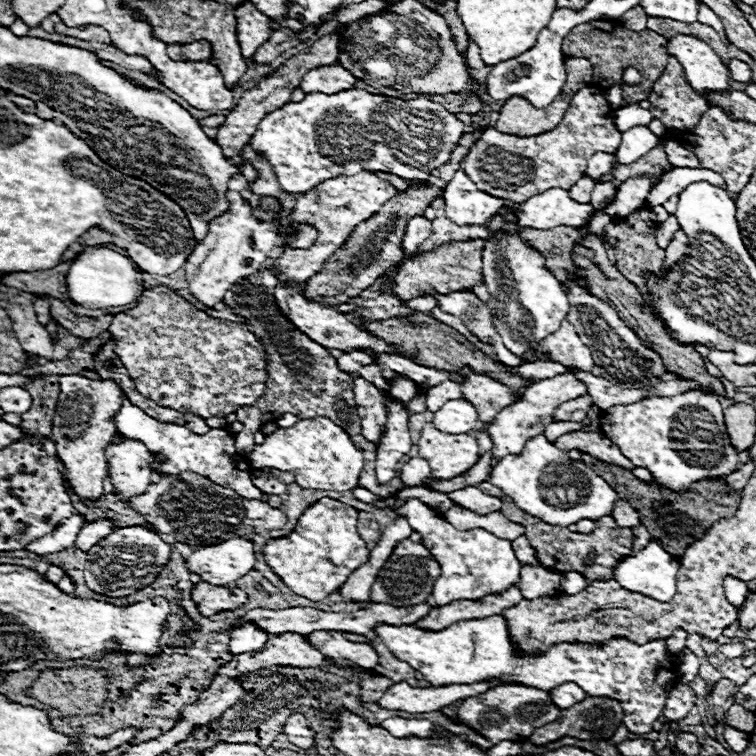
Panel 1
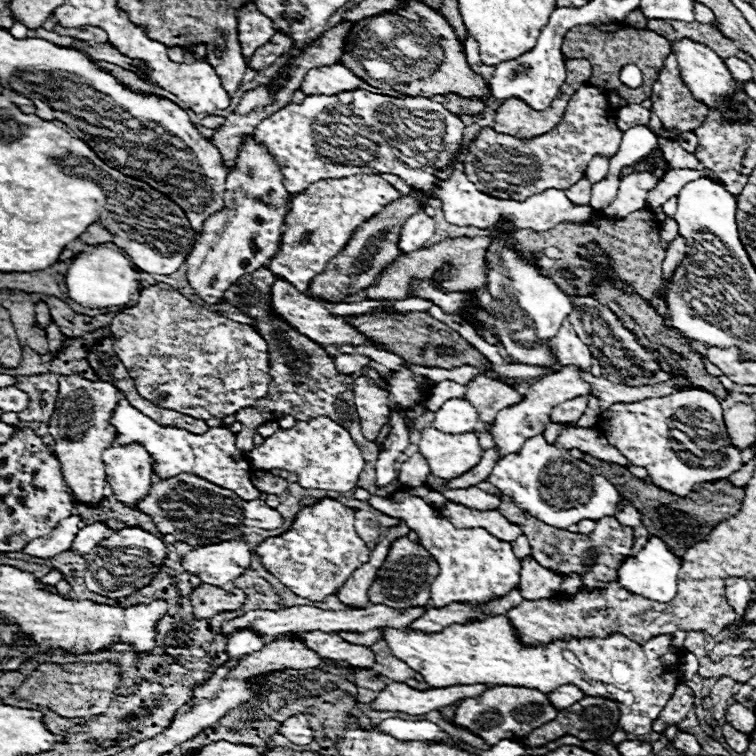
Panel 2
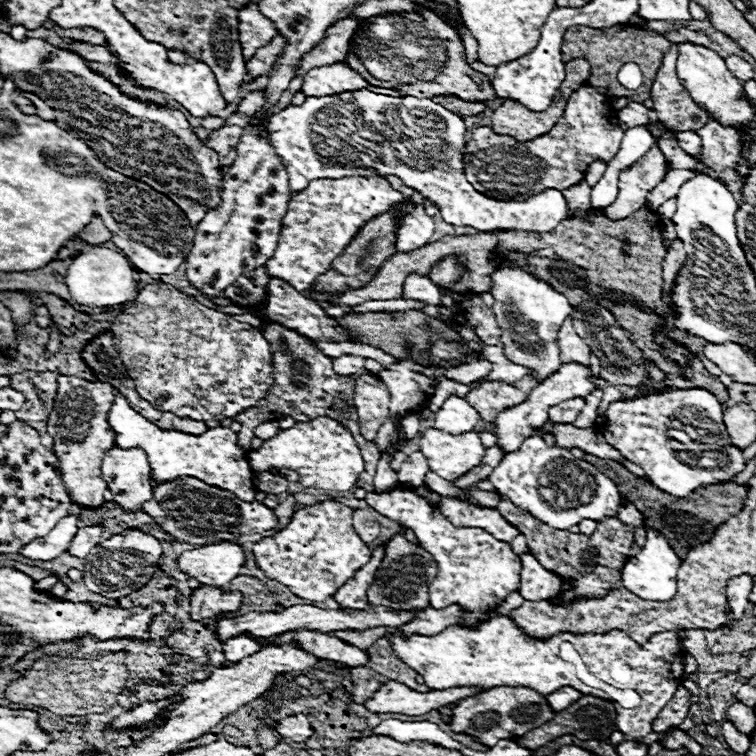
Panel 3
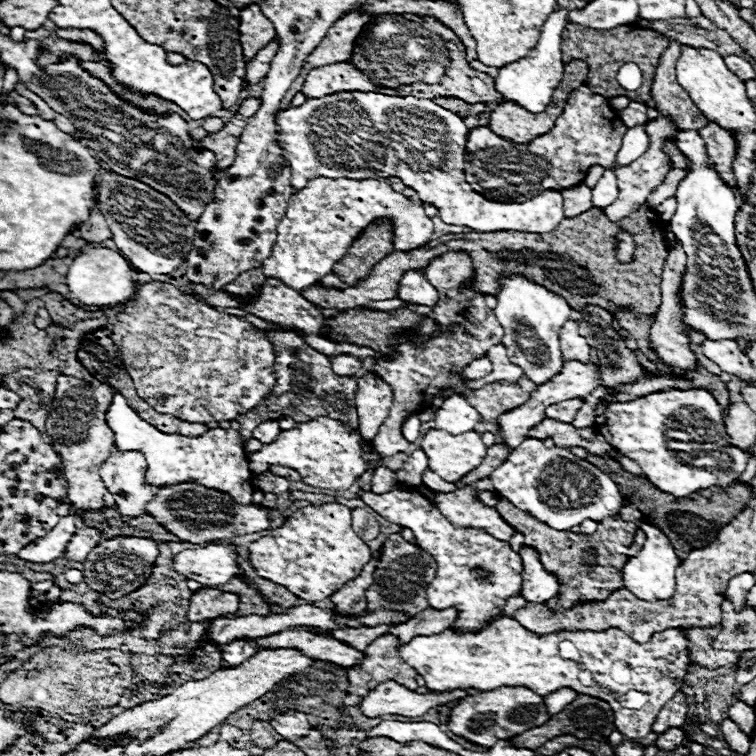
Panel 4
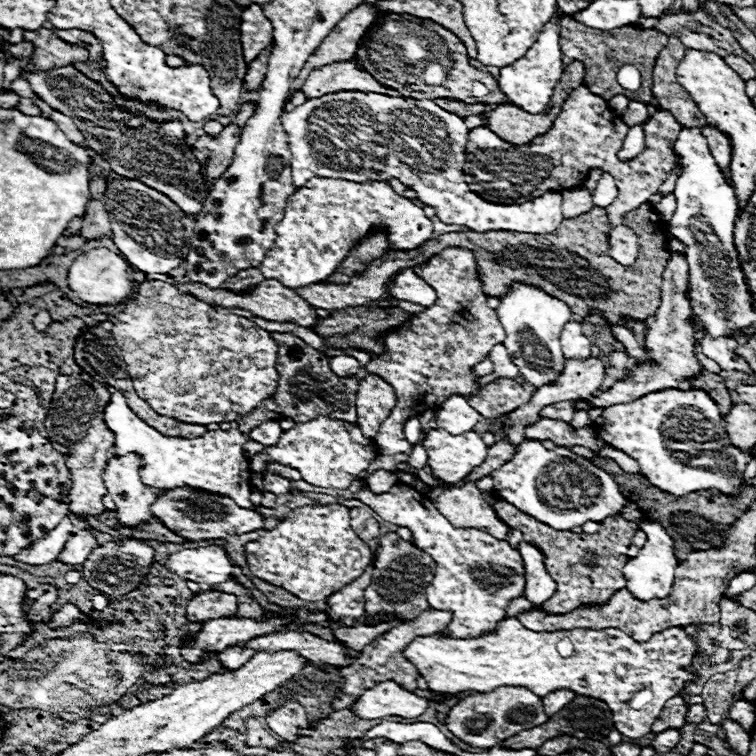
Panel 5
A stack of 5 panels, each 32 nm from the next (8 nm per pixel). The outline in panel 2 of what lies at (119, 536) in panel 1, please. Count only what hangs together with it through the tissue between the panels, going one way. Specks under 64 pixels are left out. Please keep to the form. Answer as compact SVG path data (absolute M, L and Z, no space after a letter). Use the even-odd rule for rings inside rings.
M124 528L114 532L110 538L104 538L98 546L94 546L88 556L86 556L86 570L84 570L84 582L88 586L88 590L108 596L108 598L122 598L122 596L130 596L136 590L148 586L152 582L152 578L156 576L156 572L160 572L164 560L166 560L166 544L138 528Z

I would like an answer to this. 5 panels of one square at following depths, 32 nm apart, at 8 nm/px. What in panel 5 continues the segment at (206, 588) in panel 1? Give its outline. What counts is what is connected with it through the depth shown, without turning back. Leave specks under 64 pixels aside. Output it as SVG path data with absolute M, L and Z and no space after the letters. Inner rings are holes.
M206 590L192 596L188 602L186 618L190 622L206 622L212 618L228 618L234 616L238 608L238 598L234 594L218 592L218 590Z

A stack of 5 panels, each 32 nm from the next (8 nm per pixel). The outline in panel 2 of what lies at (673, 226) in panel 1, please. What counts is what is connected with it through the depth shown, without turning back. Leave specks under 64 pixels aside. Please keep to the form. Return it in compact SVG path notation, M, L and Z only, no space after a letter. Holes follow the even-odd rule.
M666 218L662 224L660 224L660 244L666 248L672 238L678 234L678 224L674 218Z

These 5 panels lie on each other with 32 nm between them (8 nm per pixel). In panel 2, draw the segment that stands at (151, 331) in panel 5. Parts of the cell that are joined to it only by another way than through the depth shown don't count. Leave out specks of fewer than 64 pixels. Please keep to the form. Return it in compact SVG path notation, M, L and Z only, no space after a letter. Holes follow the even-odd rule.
M166 284L144 288L136 306L114 316L110 332L116 340L116 354L132 376L138 394L160 408L170 408L200 420L224 418L236 414L240 408L254 406L256 400L264 398L268 392L272 378L268 374L268 346L262 336L248 324L238 324L224 316L216 316L214 312L186 300L178 290Z

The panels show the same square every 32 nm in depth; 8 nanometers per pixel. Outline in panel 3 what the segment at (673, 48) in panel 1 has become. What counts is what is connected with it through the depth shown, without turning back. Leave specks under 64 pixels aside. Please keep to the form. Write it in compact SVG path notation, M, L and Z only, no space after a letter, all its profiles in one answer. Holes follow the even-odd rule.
M680 42L676 46L678 46L678 78L682 80L684 86L688 86L688 92L692 94L694 102L706 108L708 114L716 116L718 122L724 126L750 126L754 122L754 110L742 98L744 94L742 82L732 76L732 72L724 64L724 58L720 58L714 50L692 42Z

